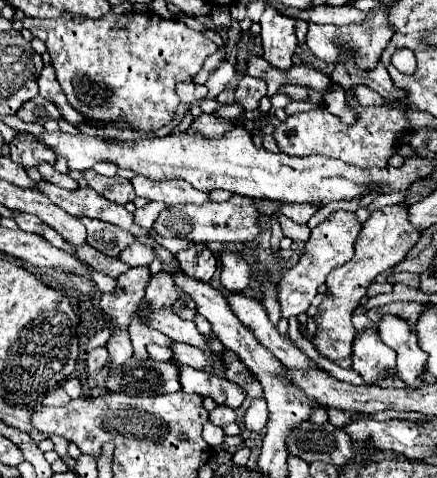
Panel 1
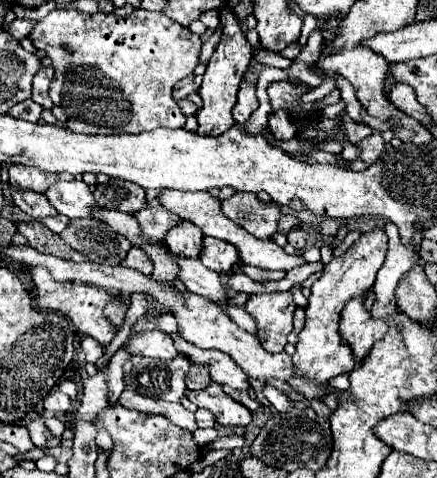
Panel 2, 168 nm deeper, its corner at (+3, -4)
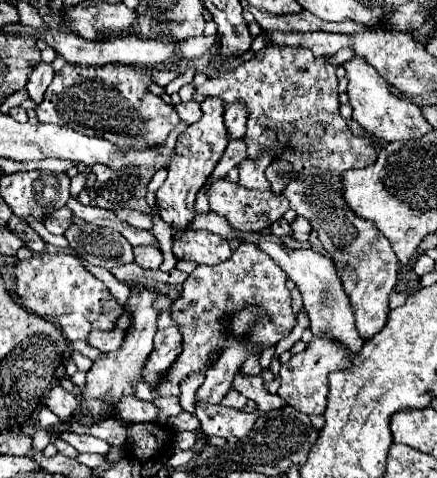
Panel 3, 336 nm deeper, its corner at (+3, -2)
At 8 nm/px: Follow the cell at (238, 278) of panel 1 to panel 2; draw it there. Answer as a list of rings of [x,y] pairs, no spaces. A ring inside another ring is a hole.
[[[215,237],[203,239],[203,251],[201,251],[201,263],[217,273],[227,273],[233,269],[233,265],[239,259],[239,251],[235,251],[235,245],[227,241],[219,241]]]

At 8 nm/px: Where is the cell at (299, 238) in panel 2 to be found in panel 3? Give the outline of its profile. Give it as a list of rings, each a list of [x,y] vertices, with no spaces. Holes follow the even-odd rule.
[[[297,217],[295,221],[293,221],[293,235],[295,235],[295,239],[297,241],[307,241],[309,239],[309,233],[311,233],[311,225],[309,225],[309,221],[307,219],[303,219],[303,217]]]

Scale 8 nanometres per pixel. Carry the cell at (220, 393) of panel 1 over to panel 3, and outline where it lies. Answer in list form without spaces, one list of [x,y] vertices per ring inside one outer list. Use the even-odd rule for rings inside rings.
[[[197,401],[195,415],[201,421],[201,429],[205,435],[217,435],[217,437],[245,437],[251,427],[255,425],[259,411],[239,411],[229,409],[225,405],[207,405]]]

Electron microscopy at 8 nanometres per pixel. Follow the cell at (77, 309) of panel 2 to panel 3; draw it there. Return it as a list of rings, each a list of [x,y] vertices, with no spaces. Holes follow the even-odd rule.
[[[33,253],[29,261],[19,261],[15,265],[13,297],[25,311],[35,313],[39,317],[83,313],[91,321],[93,329],[99,331],[115,329],[115,321],[123,313],[109,289],[89,271],[85,271],[79,257],[71,253]]]

